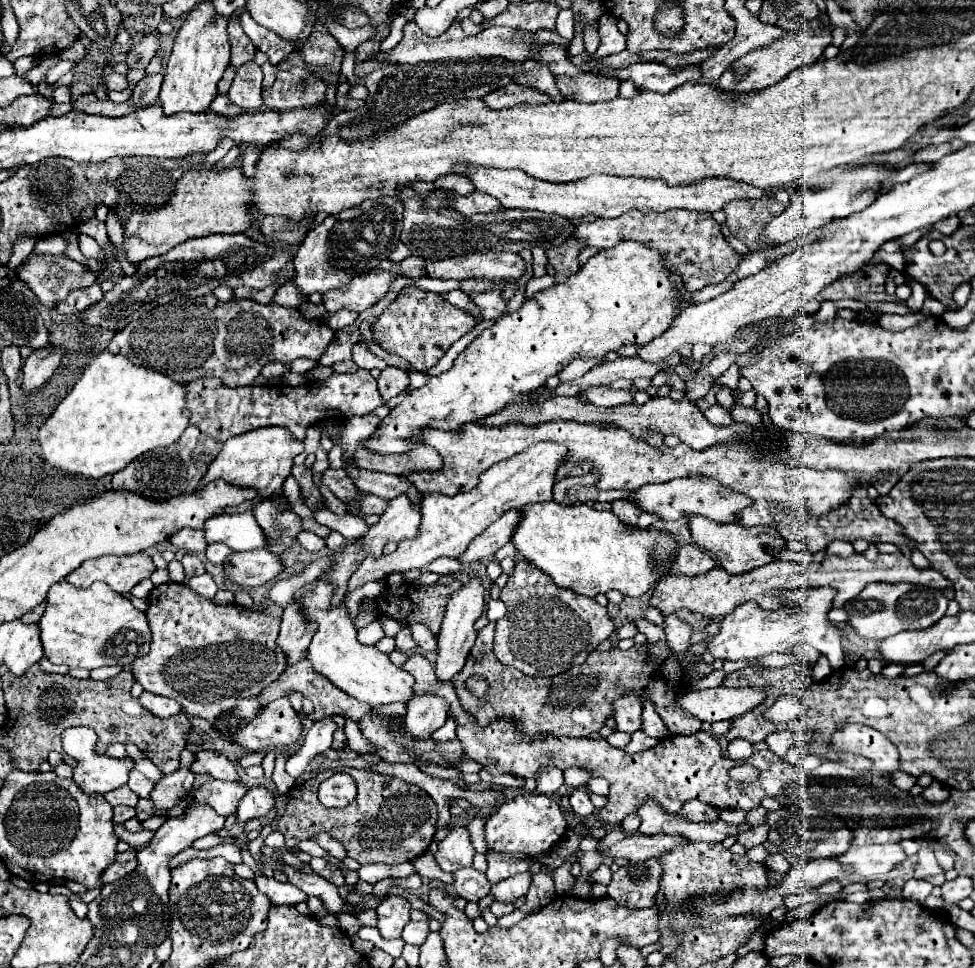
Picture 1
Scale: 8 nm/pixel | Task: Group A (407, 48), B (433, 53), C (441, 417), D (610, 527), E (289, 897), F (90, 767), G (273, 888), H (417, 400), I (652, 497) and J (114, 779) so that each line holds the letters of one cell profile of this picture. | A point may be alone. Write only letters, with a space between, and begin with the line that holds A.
A B
C H
D
E G
F J
I

